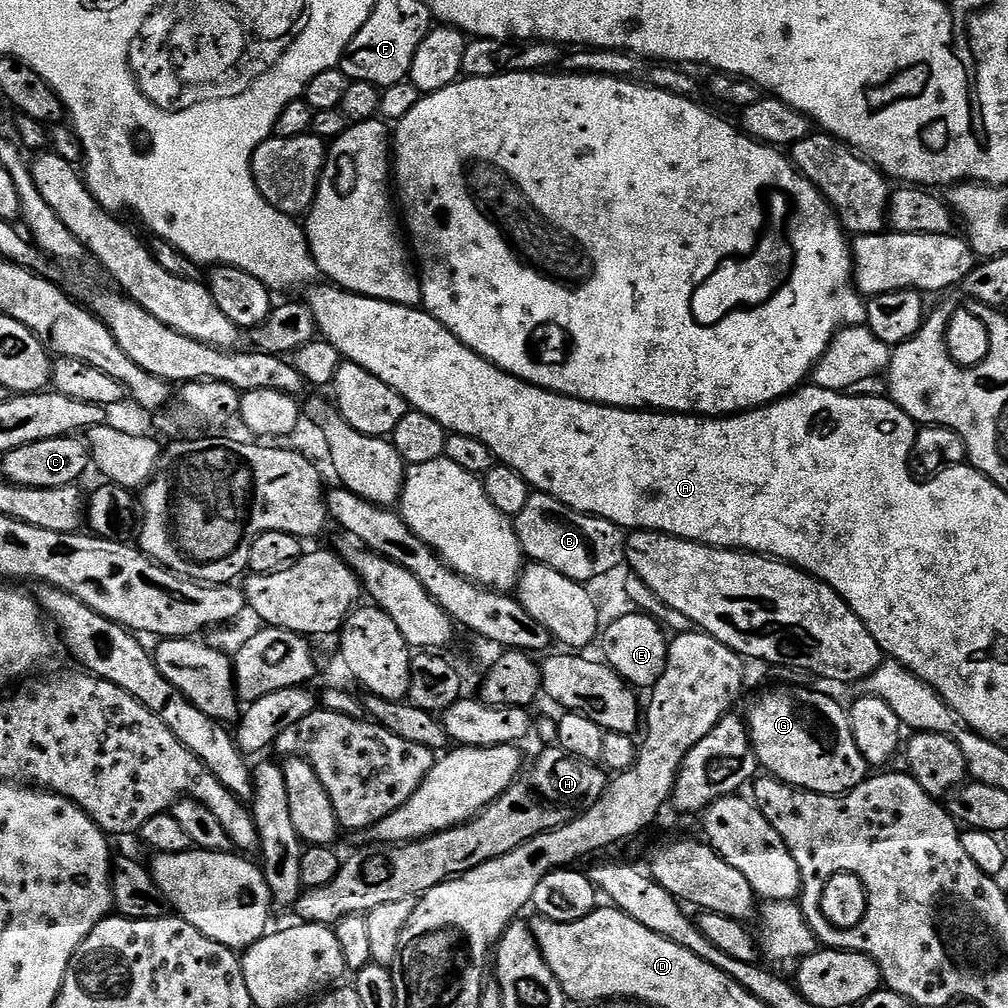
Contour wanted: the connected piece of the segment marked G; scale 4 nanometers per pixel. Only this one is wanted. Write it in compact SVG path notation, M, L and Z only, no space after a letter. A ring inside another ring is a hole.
M776 686L773 692L761 691L752 709L746 715L748 738L756 752L756 763L767 775L792 788L802 788L805 792L821 792L824 796L842 796L852 788L857 788L869 775L870 766L862 758L854 742L852 727L848 721L845 705L840 705L832 696L824 692L811 692L808 686Z

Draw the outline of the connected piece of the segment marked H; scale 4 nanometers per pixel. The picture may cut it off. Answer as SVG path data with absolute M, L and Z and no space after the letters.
M548 746L544 753L537 758L532 764L532 769L525 771L523 775L512 781L512 785L505 790L494 803L489 804L487 808L478 816L472 817L471 820L466 824L457 824L454 828L448 828L445 832L433 832L431 836L423 837L419 840L414 840L406 844L401 844L399 846L368 846L372 848L364 848L361 852L356 852L352 857L345 859L341 863L338 874L334 878L334 882L330 882L326 886L321 888L310 888L307 889L300 896L298 901L294 905L294 912L300 915L299 919L306 924L325 924L329 926L335 926L339 920L346 918L347 916L359 916L361 914L366 914L370 910L374 910L374 906L383 906L386 902L398 902L402 898L407 896L421 897L425 892L430 891L434 886L441 884L443 880L451 880L453 876L462 876L465 872L471 870L471 868L477 868L482 862L490 862L494 858L499 856L505 856L510 854L510 850L514 850L518 846L522 846L530 838L534 838L538 834L543 832L548 832L552 828L561 828L564 824L569 824L571 820L576 819L577 816L581 816L584 811L590 806L594 806L594 802L598 802L602 798L605 788L608 787L609 777L606 775L605 769L601 767L599 763L582 760L579 756L570 756L567 752L563 752L559 746Z

